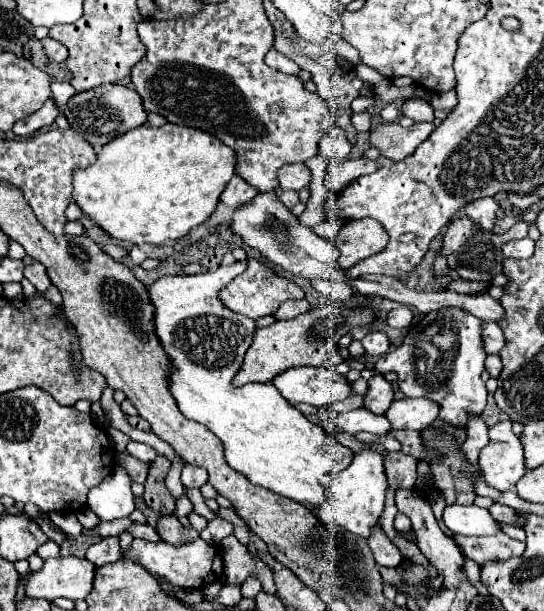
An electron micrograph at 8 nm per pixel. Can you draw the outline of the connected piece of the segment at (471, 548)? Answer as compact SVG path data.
M503 531L493 536L474 537L455 536L457 546L465 556L475 560L479 566L483 560L505 560L507 556L519 556L523 554L525 542L519 542L506 535Z

